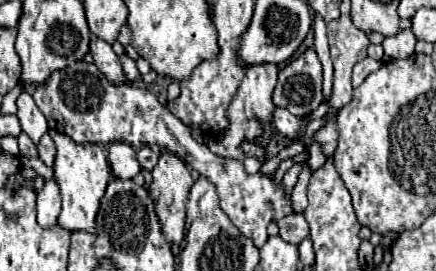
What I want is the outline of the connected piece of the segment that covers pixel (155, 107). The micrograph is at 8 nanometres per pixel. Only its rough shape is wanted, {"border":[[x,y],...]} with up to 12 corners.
{"border":[[78,60],[36,88],[74,142],[180,156],[254,242],[292,214],[274,178],[212,154],[148,88]]}

